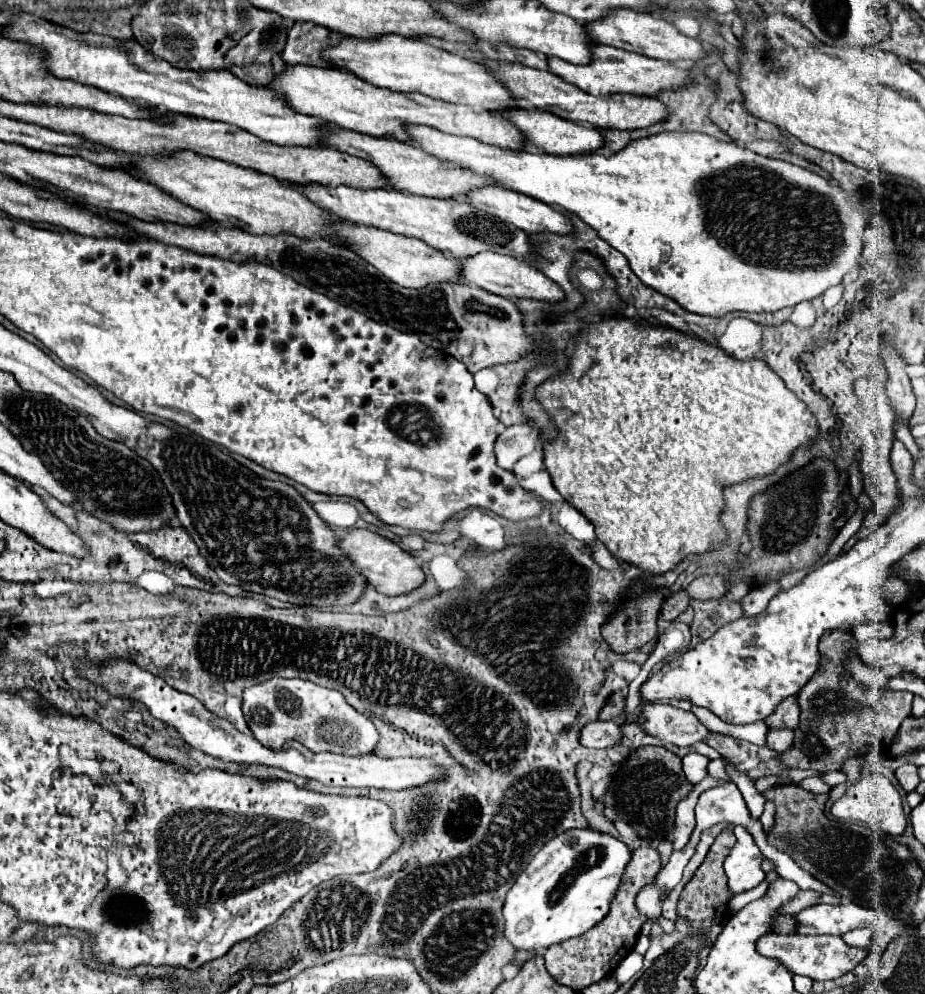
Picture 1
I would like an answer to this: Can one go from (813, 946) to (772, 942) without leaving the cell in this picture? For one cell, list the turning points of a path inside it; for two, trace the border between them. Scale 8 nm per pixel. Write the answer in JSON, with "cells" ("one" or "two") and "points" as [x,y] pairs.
{"cells":"one","points":[[770,940]]}

